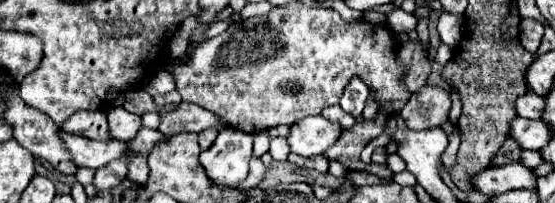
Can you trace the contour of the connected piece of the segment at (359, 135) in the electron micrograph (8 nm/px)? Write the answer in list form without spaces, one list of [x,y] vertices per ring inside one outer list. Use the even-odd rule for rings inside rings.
[[[377,114],[377,118],[373,122],[357,122],[353,128],[341,132],[339,140],[329,148],[325,150],[325,158],[327,160],[337,160],[341,162],[345,168],[349,170],[365,170],[369,173],[375,174],[381,178],[391,178],[393,173],[384,164],[363,164],[359,160],[359,154],[361,150],[375,138],[383,132],[383,124],[387,120],[387,114]]]

